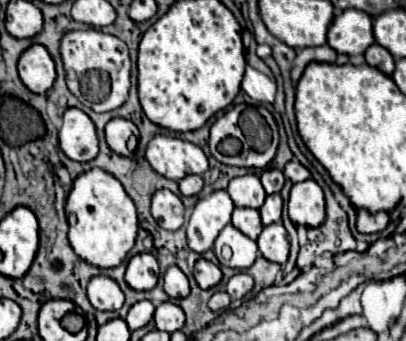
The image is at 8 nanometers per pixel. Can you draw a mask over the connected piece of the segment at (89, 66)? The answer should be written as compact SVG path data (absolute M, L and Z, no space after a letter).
M76 30L66 32L60 42L60 54L66 70L68 90L94 112L112 112L128 100L130 90L130 56L128 46L112 36L98 30Z

